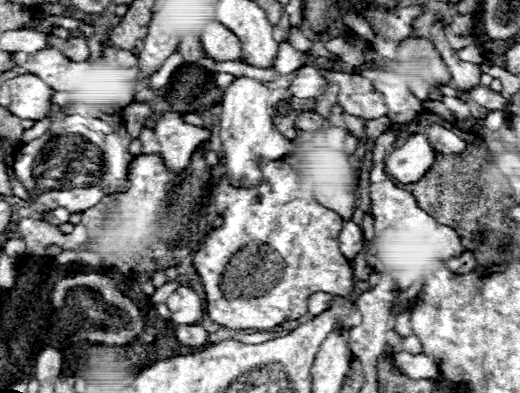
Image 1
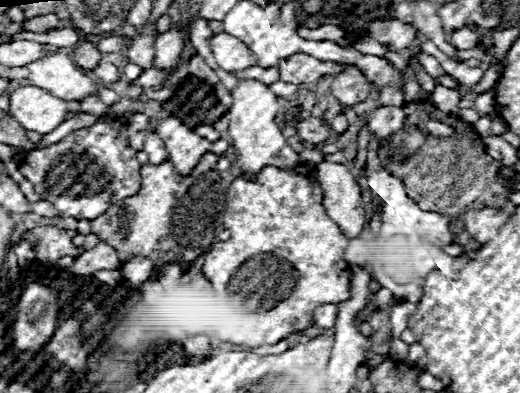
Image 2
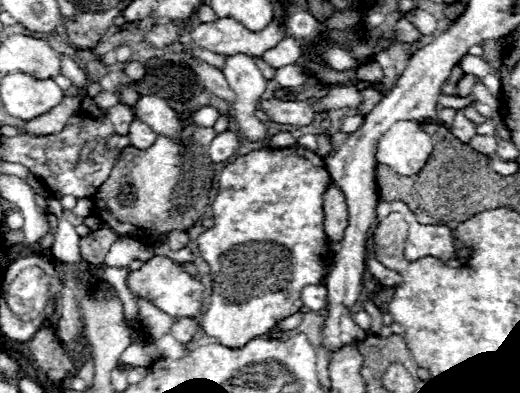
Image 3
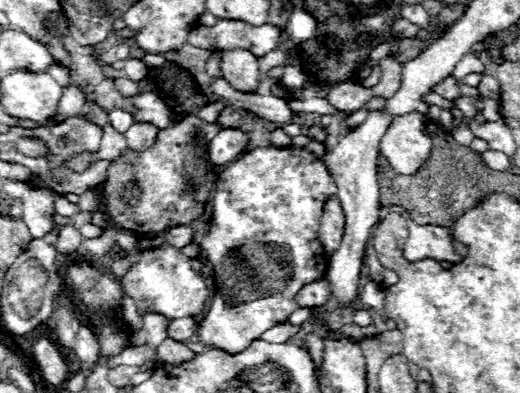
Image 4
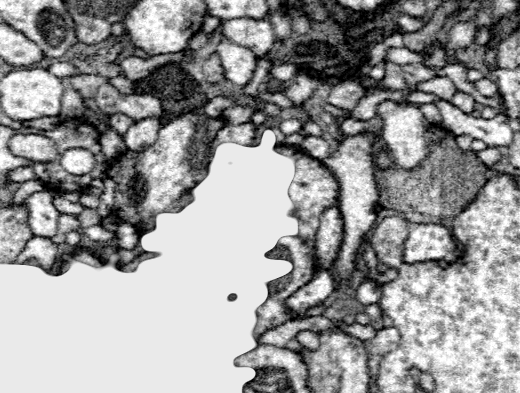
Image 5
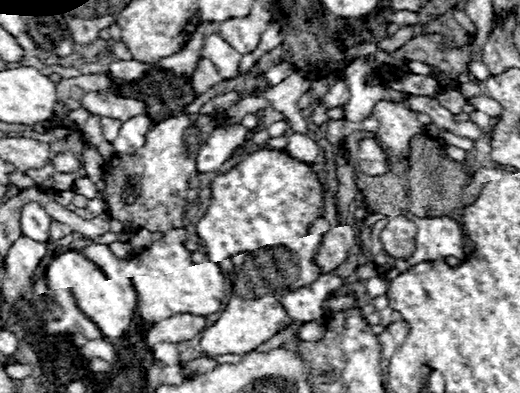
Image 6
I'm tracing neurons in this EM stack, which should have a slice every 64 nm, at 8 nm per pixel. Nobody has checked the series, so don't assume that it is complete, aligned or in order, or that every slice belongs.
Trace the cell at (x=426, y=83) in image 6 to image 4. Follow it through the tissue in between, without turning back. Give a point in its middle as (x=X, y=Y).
(x=448, y=88)

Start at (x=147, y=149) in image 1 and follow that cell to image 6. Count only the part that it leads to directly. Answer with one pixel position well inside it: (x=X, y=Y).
(x=132, y=136)

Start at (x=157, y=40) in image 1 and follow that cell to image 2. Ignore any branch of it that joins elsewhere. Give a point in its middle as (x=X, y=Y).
(x=169, y=46)

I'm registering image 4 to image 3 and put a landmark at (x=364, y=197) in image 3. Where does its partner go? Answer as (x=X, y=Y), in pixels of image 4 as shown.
(x=364, y=197)

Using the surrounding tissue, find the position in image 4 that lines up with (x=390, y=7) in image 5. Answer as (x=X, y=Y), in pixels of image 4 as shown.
(x=390, y=7)

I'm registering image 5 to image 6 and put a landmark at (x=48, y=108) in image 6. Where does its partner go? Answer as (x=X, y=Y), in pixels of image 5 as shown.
(x=58, y=105)

